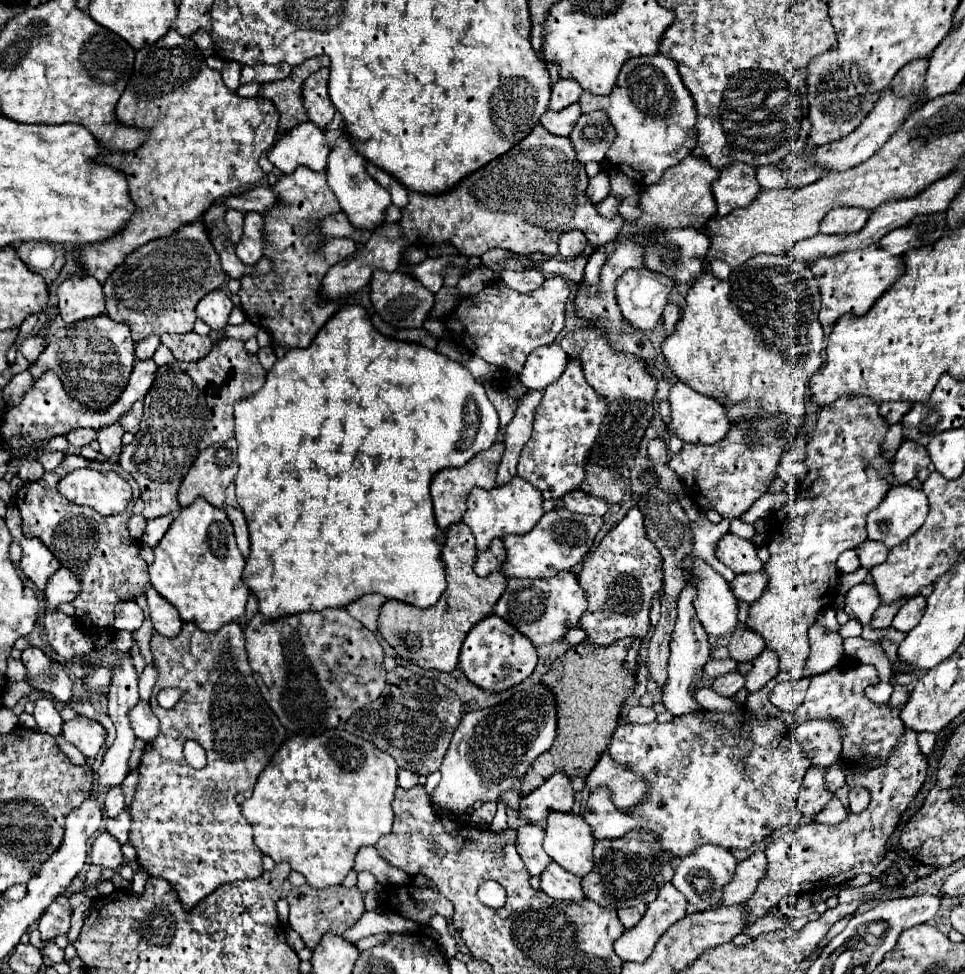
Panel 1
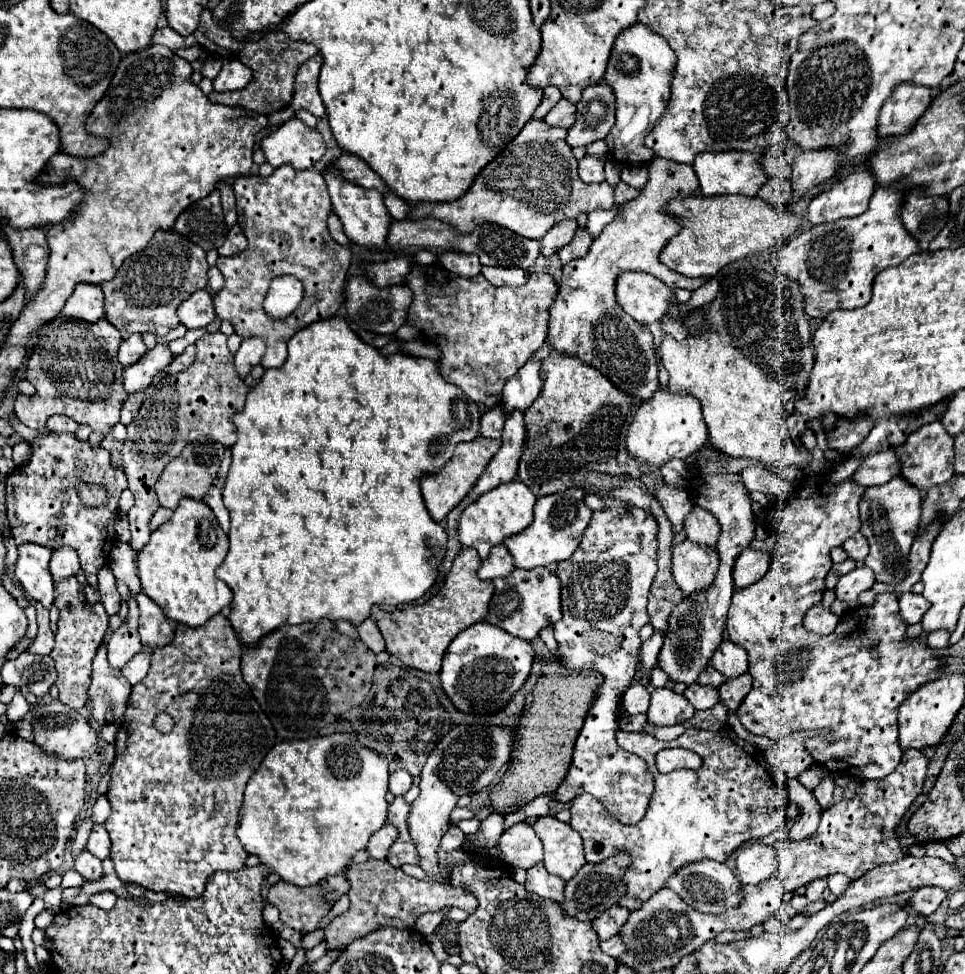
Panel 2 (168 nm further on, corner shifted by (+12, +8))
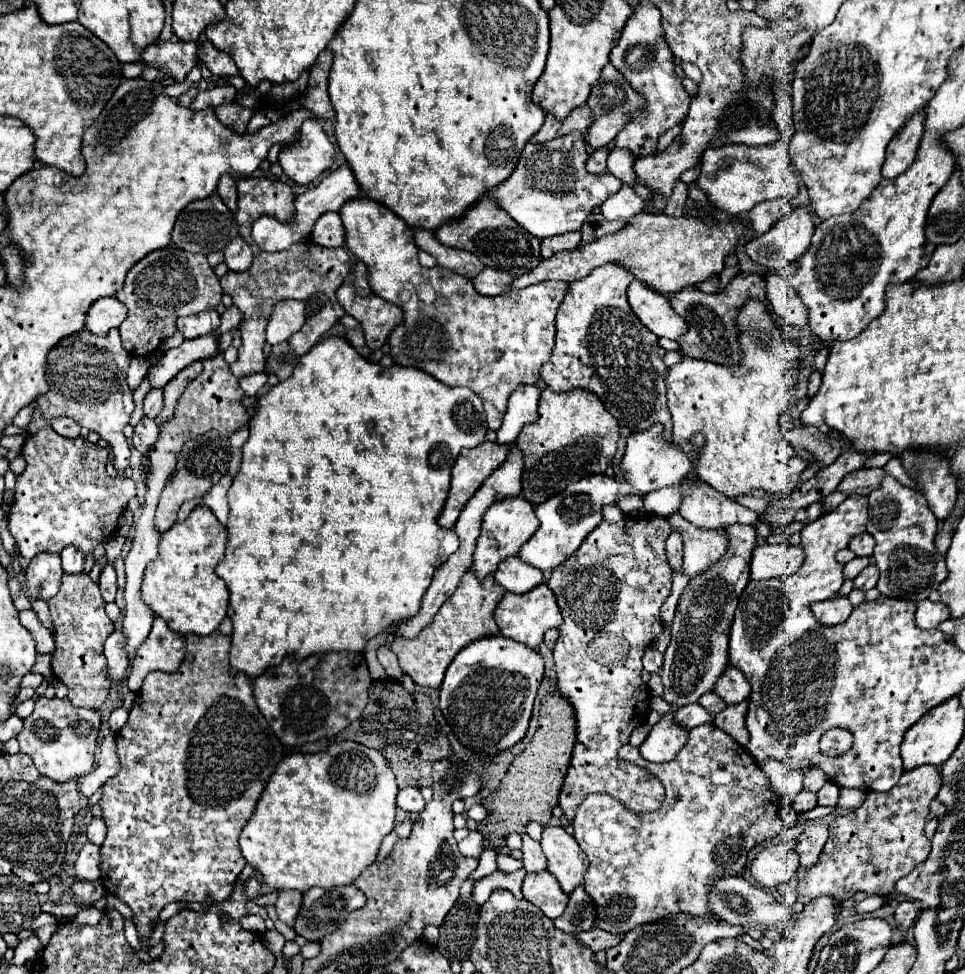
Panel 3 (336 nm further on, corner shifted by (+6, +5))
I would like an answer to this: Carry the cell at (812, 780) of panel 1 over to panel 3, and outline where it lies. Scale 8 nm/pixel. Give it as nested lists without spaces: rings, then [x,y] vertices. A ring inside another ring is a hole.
[[[813,823],[813,825],[809,825],[809,829],[805,829],[799,835],[795,849],[797,849],[799,857],[801,857],[803,867],[809,867],[809,865],[813,865],[817,861],[827,837],[829,837],[829,831],[827,831],[825,823]]]

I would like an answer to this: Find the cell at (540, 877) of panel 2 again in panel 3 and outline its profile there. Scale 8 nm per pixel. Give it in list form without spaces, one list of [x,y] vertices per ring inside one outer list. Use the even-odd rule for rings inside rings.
[[[549,871],[527,873],[523,881],[523,895],[551,919],[557,919],[565,911],[569,899],[569,895]]]

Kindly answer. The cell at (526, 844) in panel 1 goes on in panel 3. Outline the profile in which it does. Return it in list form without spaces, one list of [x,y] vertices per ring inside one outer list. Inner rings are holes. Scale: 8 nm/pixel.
[[[523,833],[521,837],[523,837],[523,849],[521,849],[523,851],[523,867],[533,873],[547,869],[547,859],[541,851],[539,841],[531,839],[527,833]]]

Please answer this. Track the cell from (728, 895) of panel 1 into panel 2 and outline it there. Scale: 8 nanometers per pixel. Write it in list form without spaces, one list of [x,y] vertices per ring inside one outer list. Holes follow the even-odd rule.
[[[751,844],[737,854],[737,876],[741,884],[761,884],[779,868],[779,856],[771,844]]]

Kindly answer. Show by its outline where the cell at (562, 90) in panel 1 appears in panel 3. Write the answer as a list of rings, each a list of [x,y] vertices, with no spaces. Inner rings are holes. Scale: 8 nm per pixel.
[[[549,113],[547,119],[545,119],[545,123],[543,123],[543,127],[533,135],[533,141],[535,141],[535,143],[545,143],[547,139],[557,137],[559,127],[561,127],[561,121],[559,121],[553,113]]]

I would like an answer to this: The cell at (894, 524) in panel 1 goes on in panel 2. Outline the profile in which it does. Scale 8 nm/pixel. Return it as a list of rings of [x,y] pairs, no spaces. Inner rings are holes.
[[[895,476],[883,486],[873,486],[865,490],[859,502],[861,534],[869,540],[871,552],[865,558],[865,564],[875,572],[877,582],[899,584],[907,576],[905,562],[909,560],[909,550],[915,542],[915,532],[919,528],[921,502],[921,492],[915,486],[907,484],[903,476]]]

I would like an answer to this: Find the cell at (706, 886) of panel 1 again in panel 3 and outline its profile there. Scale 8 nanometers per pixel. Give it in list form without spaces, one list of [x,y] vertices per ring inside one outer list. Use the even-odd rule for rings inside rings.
[[[723,877],[717,879],[709,891],[709,909],[723,921],[731,923],[731,925],[749,925],[749,923],[757,923],[757,925],[785,925],[791,919],[791,911],[787,907],[783,907],[771,893],[751,885],[749,881],[745,881],[743,877]]]

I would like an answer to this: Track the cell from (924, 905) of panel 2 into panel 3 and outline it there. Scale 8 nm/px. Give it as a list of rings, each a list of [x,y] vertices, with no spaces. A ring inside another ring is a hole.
[[[905,899],[905,901],[897,903],[897,907],[895,907],[895,923],[897,923],[903,931],[907,931],[909,925],[917,919],[919,911],[921,911],[921,909],[919,909],[919,901]]]

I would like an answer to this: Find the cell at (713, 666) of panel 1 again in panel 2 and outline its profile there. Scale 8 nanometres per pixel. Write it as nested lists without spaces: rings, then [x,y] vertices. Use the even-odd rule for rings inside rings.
[[[707,666],[701,674],[699,674],[699,684],[703,684],[703,686],[713,686],[713,688],[719,688],[721,684],[723,684],[723,680],[725,680],[725,676],[723,674],[719,674],[713,666]]]

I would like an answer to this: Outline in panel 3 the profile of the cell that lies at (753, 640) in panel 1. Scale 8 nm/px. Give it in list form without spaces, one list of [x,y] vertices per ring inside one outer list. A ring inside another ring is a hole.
[[[727,667],[725,673],[717,679],[715,683],[715,691],[717,695],[721,695],[725,699],[725,703],[739,703],[745,697],[749,697],[751,693],[751,685],[747,681],[747,677],[737,669],[737,667]]]

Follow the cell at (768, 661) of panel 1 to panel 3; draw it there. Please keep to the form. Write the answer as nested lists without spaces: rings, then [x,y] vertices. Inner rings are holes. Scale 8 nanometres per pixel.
[[[743,699],[741,703],[727,705],[721,713],[717,713],[713,717],[713,725],[719,727],[721,731],[733,735],[733,739],[737,739],[737,743],[741,743],[743,747],[749,743],[749,731],[745,729],[747,707],[749,707],[749,699]]]

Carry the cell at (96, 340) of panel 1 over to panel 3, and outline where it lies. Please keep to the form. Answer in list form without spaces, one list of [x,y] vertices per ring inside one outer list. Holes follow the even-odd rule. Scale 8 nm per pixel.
[[[83,329],[81,333],[61,339],[61,343],[49,351],[49,391],[37,397],[37,409],[45,421],[51,421],[53,417],[71,417],[79,425],[99,433],[101,439],[109,441],[115,455],[113,467],[117,473],[129,467],[129,443],[123,435],[123,427],[129,423],[135,409],[133,391],[125,381],[129,357],[131,355],[123,349],[117,329],[111,329],[105,337]]]

